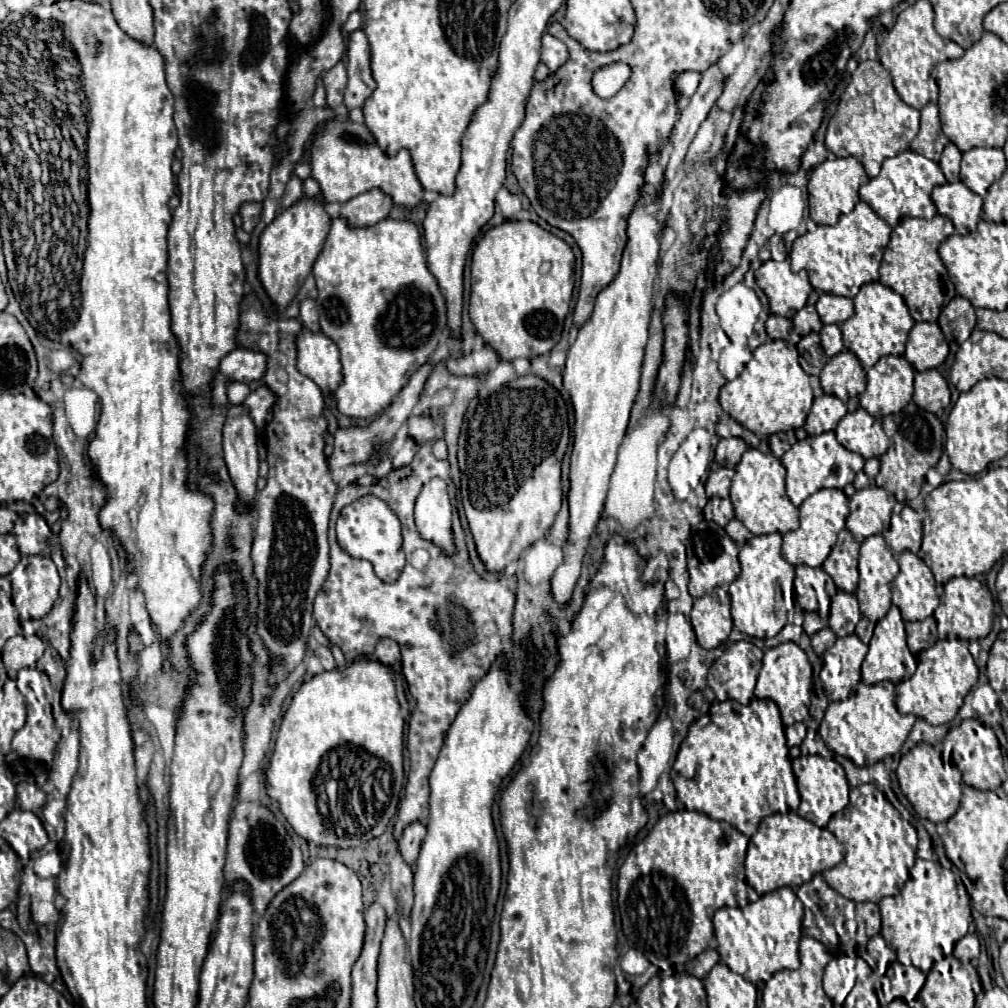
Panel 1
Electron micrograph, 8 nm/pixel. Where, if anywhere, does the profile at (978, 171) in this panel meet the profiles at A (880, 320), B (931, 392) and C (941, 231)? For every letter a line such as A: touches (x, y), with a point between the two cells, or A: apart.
A: apart
B: apart
C: apart

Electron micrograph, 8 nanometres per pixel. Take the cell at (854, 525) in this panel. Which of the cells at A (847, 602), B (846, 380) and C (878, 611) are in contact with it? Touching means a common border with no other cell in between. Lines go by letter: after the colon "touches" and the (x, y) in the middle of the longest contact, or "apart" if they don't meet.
A: apart
B: apart
C: touches (871, 535)

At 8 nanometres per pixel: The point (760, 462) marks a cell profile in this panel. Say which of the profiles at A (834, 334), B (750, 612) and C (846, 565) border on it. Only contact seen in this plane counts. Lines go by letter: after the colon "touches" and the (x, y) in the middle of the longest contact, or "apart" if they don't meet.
A: apart
B: touches (769, 533)
C: apart

